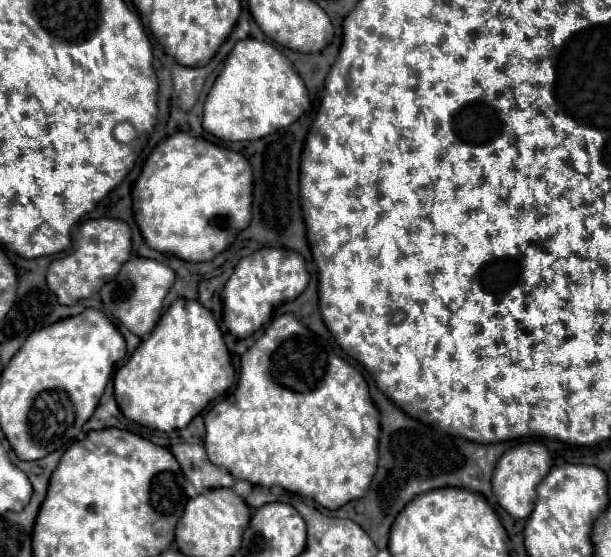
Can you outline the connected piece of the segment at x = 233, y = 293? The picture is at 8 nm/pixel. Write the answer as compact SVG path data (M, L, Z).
M262 248L246 258L242 258L228 278L222 290L224 302L224 324L228 332L236 338L248 338L264 324L272 320L272 314L278 306L298 298L308 286L308 272L304 258L294 250L286 248Z

